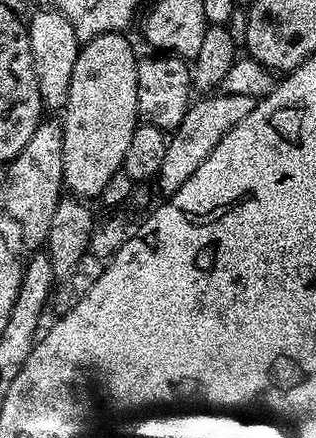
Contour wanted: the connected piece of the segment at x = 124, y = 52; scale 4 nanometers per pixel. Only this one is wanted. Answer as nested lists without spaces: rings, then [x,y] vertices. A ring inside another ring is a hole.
[[[125,32],[96,35],[79,48],[76,67],[72,67],[72,87],[68,91],[68,99],[66,100],[66,108],[64,110],[64,116],[66,118],[62,117],[60,122],[63,129],[63,186],[76,197],[83,199],[91,199],[90,197],[94,197],[94,199],[101,198],[104,191],[104,183],[108,183],[108,179],[112,179],[112,175],[116,175],[116,171],[122,168],[122,160],[128,151],[128,143],[132,143],[132,131],[140,124],[140,118],[138,116],[139,58],[137,56],[134,57],[134,49],[130,46],[130,41],[126,36],[127,34]]]

